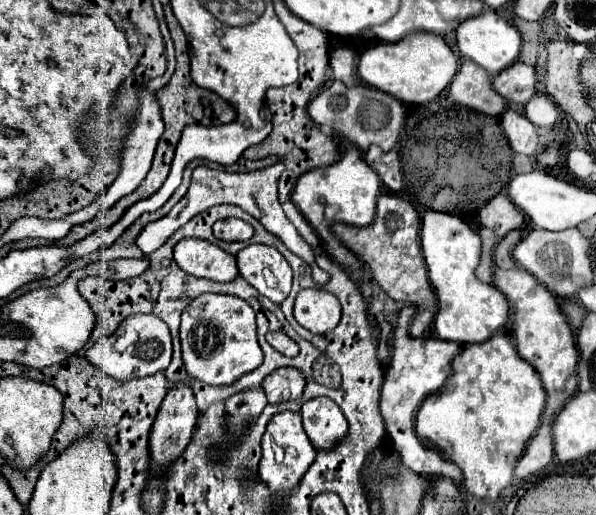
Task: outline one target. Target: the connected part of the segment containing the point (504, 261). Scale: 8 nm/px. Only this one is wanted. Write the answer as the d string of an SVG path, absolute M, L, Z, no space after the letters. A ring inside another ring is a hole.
M510 231L498 245L494 251L494 263L500 269L514 269L514 261L512 261L512 247L516 247L516 243L522 239L520 231Z

